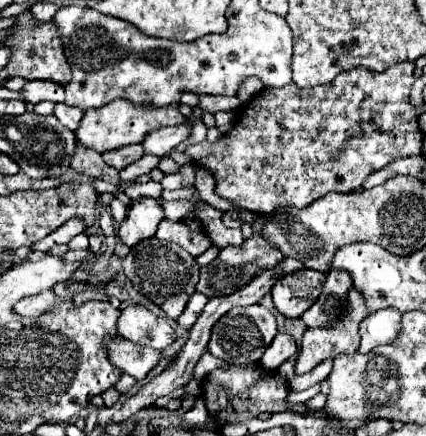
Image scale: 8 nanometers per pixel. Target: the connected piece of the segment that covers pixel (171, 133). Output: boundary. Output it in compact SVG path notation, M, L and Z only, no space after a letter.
M186 123L176 125L176 127L156 129L156 131L152 131L152 133L146 135L146 139L142 141L142 147L144 147L144 153L148 153L148 155L164 157L164 155L168 155L176 145L180 145L188 135L190 135L190 129L188 129Z

